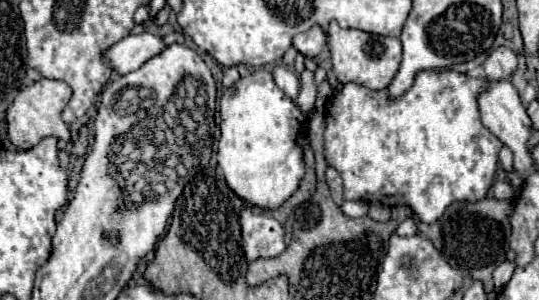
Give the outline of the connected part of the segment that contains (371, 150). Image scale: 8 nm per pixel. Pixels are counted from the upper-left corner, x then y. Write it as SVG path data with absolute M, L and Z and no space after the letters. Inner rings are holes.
M439 69L439 71L419 71L417 77L415 77L415 83L413 87L403 93L401 97L395 97L391 99L387 91L383 93L373 93L369 91L367 87L363 85L357 85L357 83L345 83L341 91L335 93L327 113L325 113L325 159L331 167L337 169L337 173L341 175L343 179L343 189L345 189L345 199L347 201L365 201L365 203L383 203L387 207L397 207L397 205L407 205L413 209L413 213L423 221L423 223L433 223L437 221L443 211L451 205L451 203L457 203L457 201L469 201L469 203L475 203L477 199L485 199L491 183L493 183L493 177L495 177L495 169L497 169L497 153L499 149L503 147L503 143L481 123L481 117L479 117L479 103L477 103L477 97L481 91L485 91L489 85L487 79L473 79L465 73L457 73L457 71L451 71L451 69Z

